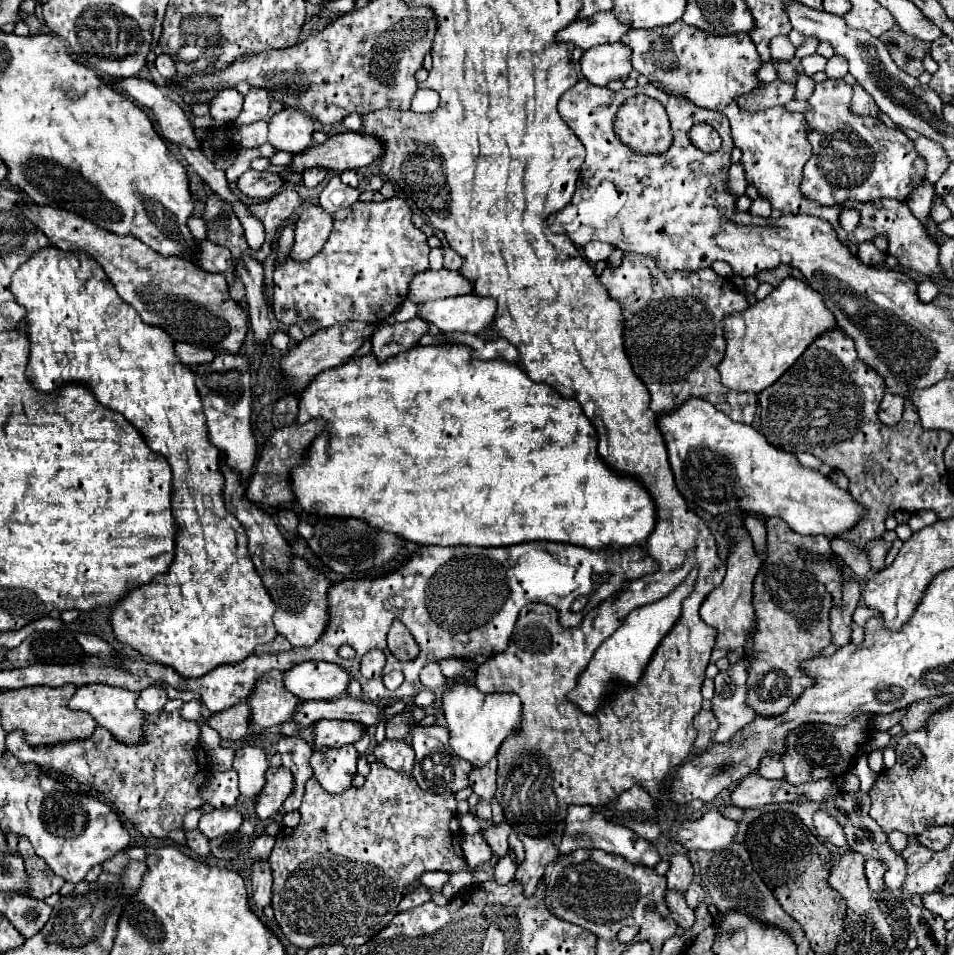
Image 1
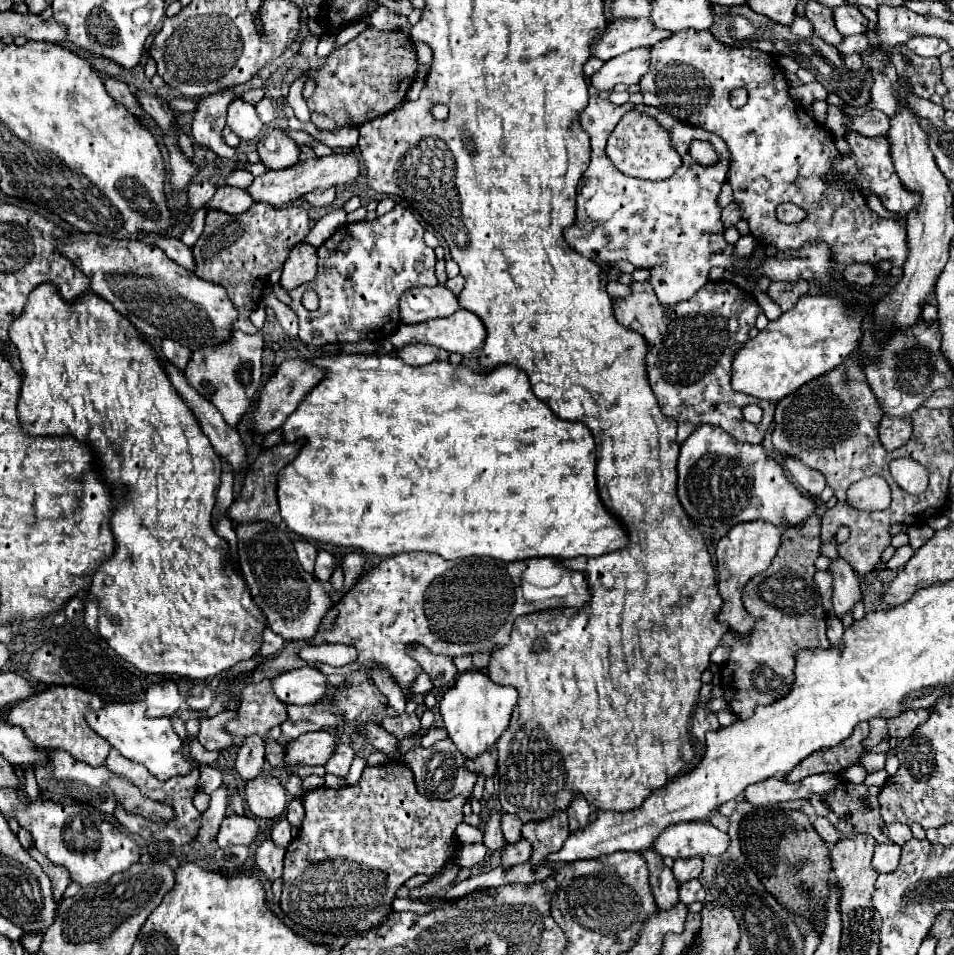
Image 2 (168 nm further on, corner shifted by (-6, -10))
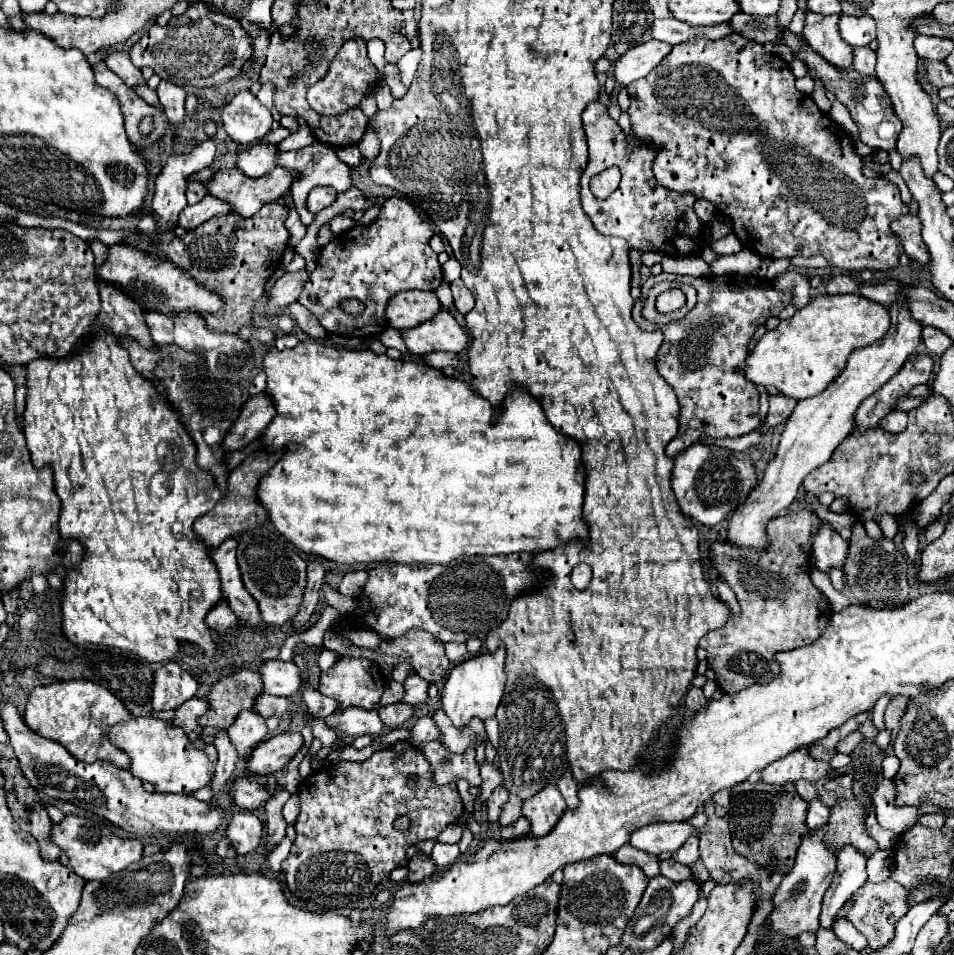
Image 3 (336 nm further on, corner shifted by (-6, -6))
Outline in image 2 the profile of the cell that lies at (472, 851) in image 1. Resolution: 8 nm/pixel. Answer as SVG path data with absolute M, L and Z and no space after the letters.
M492 810L488 820L486 820L486 824L484 824L484 844L488 846L490 852L498 852L506 844L504 836L502 836L500 820L502 820L502 812L500 810Z

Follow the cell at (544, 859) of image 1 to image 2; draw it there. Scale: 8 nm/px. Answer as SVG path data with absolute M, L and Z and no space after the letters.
M564 810L556 812L548 820L526 822L522 826L522 838L530 840L532 846L534 846L534 852L532 852L532 858L530 858L534 868L542 866L550 852L558 852L558 848L562 848L562 844L568 836L570 836L568 816L566 816Z

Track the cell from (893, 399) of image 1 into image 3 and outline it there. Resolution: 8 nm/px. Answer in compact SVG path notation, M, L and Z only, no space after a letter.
M894 410L894 412L890 412L888 416L884 416L882 420L880 420L880 426L886 430L886 432L902 432L904 428L906 428L906 424L908 424L908 414L906 412L902 412L902 410Z

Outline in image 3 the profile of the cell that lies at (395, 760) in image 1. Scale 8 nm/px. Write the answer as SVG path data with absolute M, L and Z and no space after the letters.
M346 708L344 712L336 712L324 720L330 728L338 730L342 736L382 736L384 734L384 722L380 720L378 712L364 710L364 708Z

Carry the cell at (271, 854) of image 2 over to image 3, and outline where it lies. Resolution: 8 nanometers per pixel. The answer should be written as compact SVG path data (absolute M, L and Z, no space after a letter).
M288 790L278 792L274 798L268 800L268 804L264 806L266 810L266 854L270 854L286 836L286 822L282 818L282 806L286 804L286 800L290 798Z

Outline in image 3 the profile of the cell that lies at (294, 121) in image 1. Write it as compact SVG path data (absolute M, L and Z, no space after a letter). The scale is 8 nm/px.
M254 142L252 146L248 146L246 150L242 148L238 154L238 170L244 172L246 176L258 178L268 174L270 170L274 170L274 160L278 160L280 156L280 148L278 144L268 144L268 142Z

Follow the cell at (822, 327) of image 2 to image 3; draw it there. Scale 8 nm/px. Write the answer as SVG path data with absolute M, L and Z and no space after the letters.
M838 294L838 296L816 296L804 308L800 308L790 320L782 320L774 330L766 330L766 334L756 342L754 350L746 358L746 380L756 386L774 386L780 394L790 396L794 400L804 400L822 392L844 368L846 358L854 348L872 344L878 336L890 326L890 316L882 304L874 300L866 300L860 294Z

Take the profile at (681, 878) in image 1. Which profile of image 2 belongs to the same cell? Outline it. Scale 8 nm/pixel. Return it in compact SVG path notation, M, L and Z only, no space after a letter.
M692 856L692 858L674 860L672 872L674 872L674 876L676 876L676 880L680 884L690 880L690 878L698 878L700 872L702 872L702 858L700 856Z

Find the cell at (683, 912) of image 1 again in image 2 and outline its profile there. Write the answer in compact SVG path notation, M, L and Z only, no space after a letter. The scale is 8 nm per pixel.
M642 850L640 854L650 870L650 888L656 904L660 908L672 908L678 902L678 882L674 880L674 874L664 866L662 856L658 856L654 850Z

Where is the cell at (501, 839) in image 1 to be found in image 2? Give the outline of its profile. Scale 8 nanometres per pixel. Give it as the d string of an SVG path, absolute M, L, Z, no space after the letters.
M514 814L502 816L502 832L506 836L506 842L518 842L520 830L522 830L522 820L518 820L518 816L514 816Z

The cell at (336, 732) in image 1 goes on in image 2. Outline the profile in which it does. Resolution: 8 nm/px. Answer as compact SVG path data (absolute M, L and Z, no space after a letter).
M308 732L306 736L300 736L298 740L290 740L284 748L284 764L326 764L326 760L332 756L336 734L332 732Z

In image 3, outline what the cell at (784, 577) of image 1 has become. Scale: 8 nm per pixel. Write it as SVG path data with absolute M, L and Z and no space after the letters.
M804 508L774 518L768 528L770 548L764 552L734 546L730 548L730 544L724 544L724 540L712 544L712 564L734 590L742 608L740 616L730 616L724 628L714 630L700 640L700 646L708 650L708 664L716 672L716 682L726 694L736 694L742 688L750 688L752 684L768 684L770 680L778 678L780 664L774 660L774 654L780 650L794 650L798 646L812 644L818 640L818 636L822 636L832 616L830 602L810 580L810 552L812 540L820 528L820 518L812 510Z

